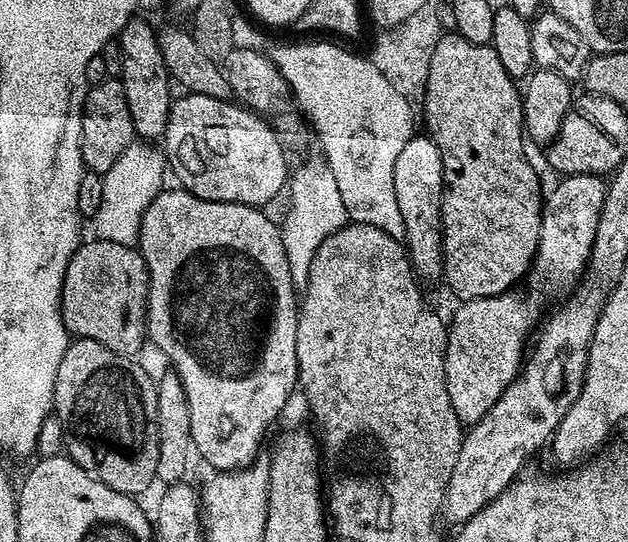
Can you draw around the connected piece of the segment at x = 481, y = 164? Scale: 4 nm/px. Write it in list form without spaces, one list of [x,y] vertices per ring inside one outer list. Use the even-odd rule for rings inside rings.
[[[455,33],[441,34],[438,45],[434,45],[434,53],[430,57],[430,73],[428,83],[424,87],[422,104],[424,103],[424,119],[428,122],[427,134],[432,136],[434,145],[438,145],[438,153],[442,153],[444,166],[444,200],[442,201],[442,225],[444,226],[444,266],[442,268],[443,282],[448,282],[448,287],[457,295],[457,300],[481,299],[494,297],[513,290],[512,287],[524,274],[529,274],[533,266],[538,241],[540,240],[540,216],[542,214],[542,191],[540,195],[540,179],[536,176],[534,168],[528,164],[524,156],[524,143],[526,144],[526,128],[524,125],[524,104],[522,91],[517,80],[502,69],[502,61],[498,61],[498,53],[487,43],[466,41],[466,37]]]

